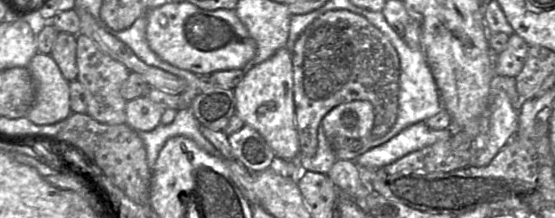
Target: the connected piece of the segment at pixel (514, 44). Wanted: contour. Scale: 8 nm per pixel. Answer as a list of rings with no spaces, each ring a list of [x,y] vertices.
[[[511,34],[505,50],[493,56],[495,75],[516,77],[524,66],[529,47],[523,38]]]

